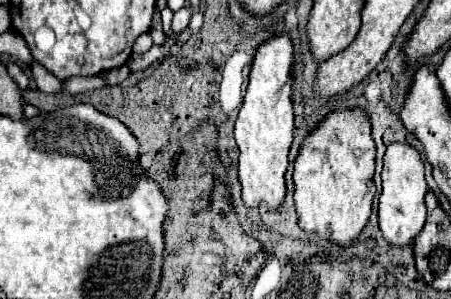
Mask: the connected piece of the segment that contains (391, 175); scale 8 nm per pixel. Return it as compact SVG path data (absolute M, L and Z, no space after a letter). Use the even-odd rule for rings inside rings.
M393 144L383 156L383 194L379 198L379 228L391 246L409 246L425 224L425 174L423 160L411 146Z

